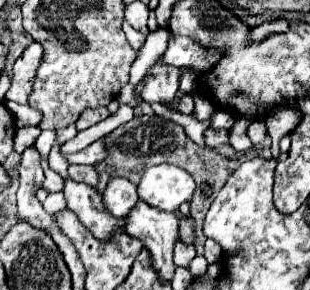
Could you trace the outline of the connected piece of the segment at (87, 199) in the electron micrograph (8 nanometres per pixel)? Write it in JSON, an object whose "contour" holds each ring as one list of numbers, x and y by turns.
{"contour":[[64,179,64,195,68,207,94,233,94,237,108,239,116,227,124,227,124,219,116,219,106,211,100,193,94,187]]}

